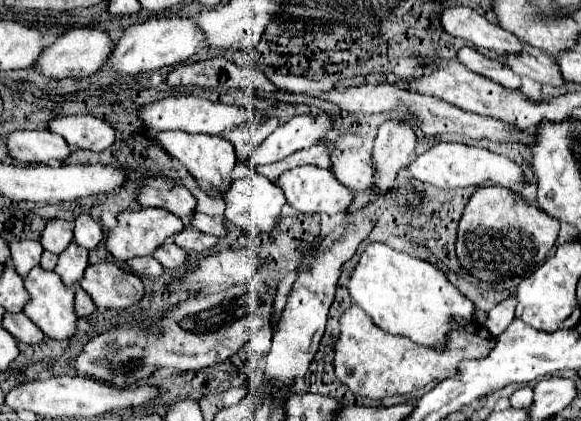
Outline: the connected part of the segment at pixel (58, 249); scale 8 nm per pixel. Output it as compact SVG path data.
M51 220L41 236L41 244L45 250L53 254L61 254L73 242L73 222Z

